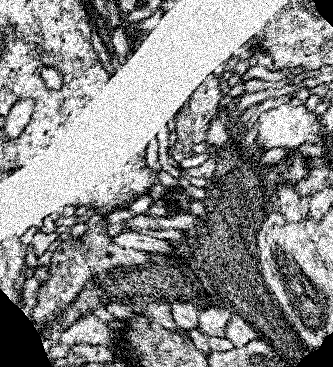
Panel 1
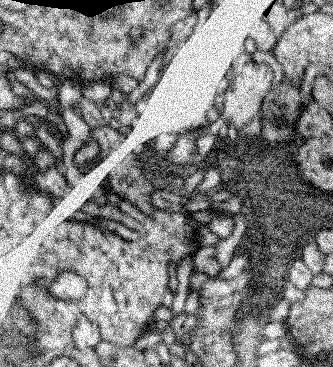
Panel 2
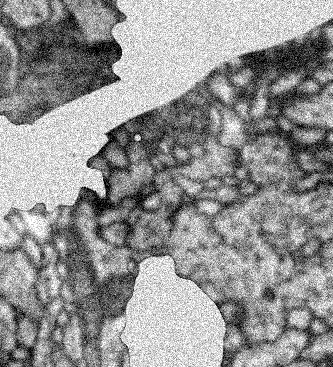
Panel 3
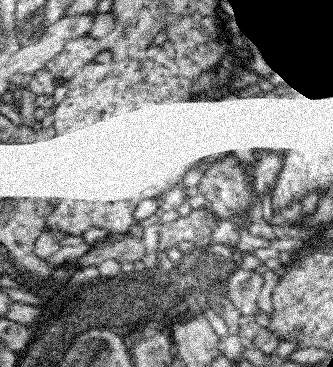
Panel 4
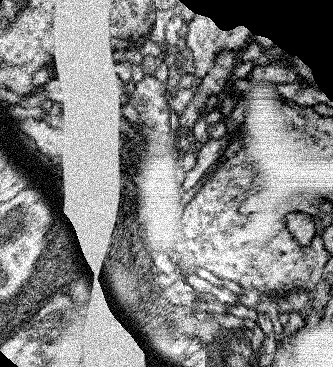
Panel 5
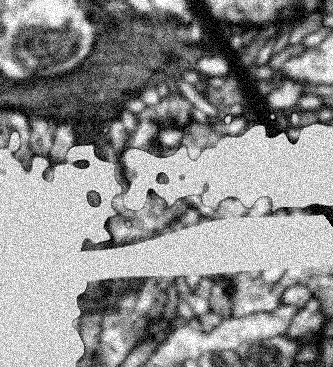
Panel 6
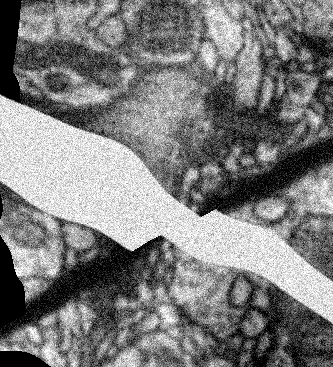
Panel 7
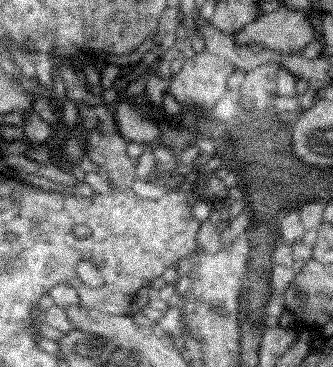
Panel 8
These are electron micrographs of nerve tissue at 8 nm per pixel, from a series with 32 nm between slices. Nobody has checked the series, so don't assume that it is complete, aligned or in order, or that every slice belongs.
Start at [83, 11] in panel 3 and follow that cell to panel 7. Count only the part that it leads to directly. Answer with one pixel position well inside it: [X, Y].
[226, 34]

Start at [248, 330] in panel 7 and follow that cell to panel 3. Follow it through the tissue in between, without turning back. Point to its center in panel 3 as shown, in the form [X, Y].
[300, 318]

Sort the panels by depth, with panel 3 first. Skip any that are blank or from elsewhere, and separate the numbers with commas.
3, 4, 6, 8, 1, 2, 5, 7

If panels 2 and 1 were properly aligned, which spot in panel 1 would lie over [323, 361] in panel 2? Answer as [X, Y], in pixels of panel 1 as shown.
[124, 366]

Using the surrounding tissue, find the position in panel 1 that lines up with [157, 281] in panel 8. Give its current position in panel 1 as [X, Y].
[67, 209]

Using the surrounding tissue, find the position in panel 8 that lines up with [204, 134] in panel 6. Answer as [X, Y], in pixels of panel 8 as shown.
[172, 202]

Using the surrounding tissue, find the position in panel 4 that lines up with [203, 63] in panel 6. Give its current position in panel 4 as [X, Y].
[186, 268]

